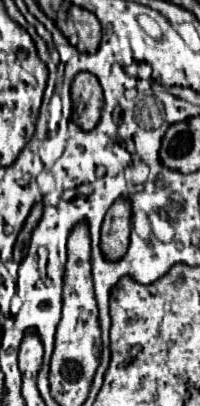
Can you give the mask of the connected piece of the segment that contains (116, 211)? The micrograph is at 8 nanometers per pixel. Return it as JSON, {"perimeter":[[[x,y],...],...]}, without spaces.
{"perimeter":[[[116,200],[102,224],[100,250],[106,260],[118,262],[124,258],[130,244],[130,230],[130,204],[128,200]]]}

